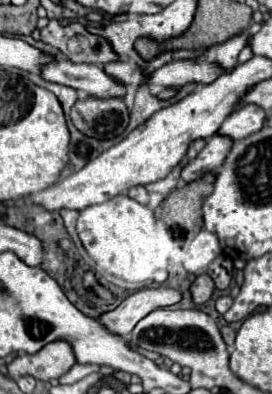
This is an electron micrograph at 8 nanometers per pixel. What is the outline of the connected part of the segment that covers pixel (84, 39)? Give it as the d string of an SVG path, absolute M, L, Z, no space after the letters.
M51 19L45 29L41 29L41 41L59 49L73 63L89 63L89 65L107 65L119 61L113 45L89 33L79 21L69 25L61 25L57 19Z

